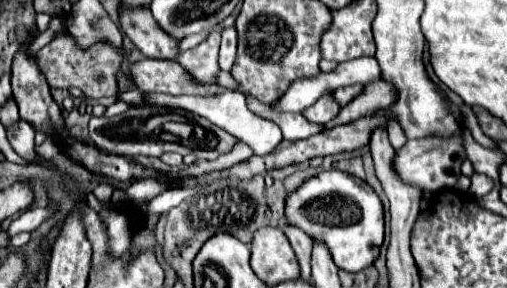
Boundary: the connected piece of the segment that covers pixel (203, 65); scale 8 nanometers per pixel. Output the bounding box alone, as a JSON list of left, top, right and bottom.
[177,34,221,84]

